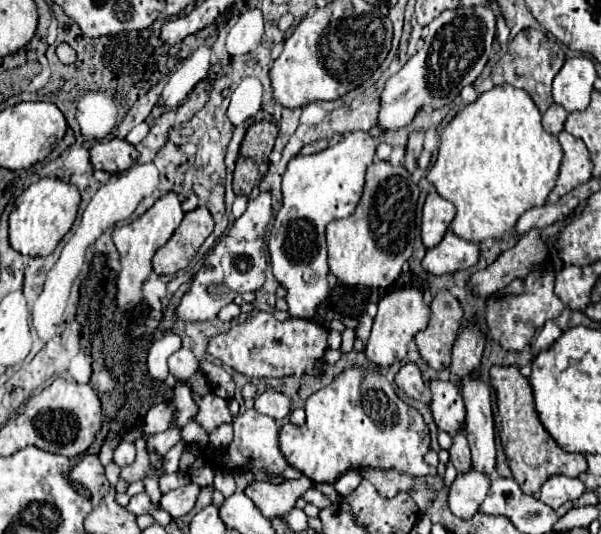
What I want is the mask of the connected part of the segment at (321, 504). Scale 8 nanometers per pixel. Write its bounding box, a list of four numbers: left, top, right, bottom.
[303,488,329,508]

